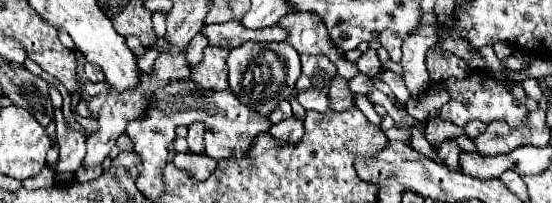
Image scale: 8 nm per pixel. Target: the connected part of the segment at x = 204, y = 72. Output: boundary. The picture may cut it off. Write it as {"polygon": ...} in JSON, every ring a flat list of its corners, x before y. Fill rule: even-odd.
{"polygon":[[207,46,203,60,196,69,191,71,190,79,199,84,201,88,215,88,215,90,223,90,227,88,227,66,225,66,225,58,227,58,229,50,225,48,215,48,215,46]]}

